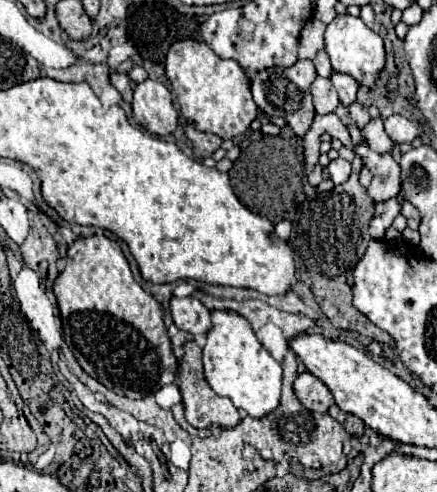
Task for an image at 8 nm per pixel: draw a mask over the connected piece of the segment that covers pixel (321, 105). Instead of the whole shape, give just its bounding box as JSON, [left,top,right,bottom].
[311,76,339,114]

